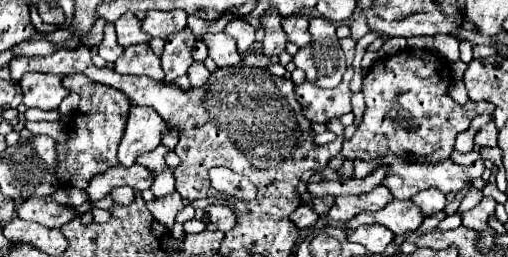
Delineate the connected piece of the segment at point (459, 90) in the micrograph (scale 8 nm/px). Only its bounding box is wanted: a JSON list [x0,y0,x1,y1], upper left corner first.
[449,81,468,105]

